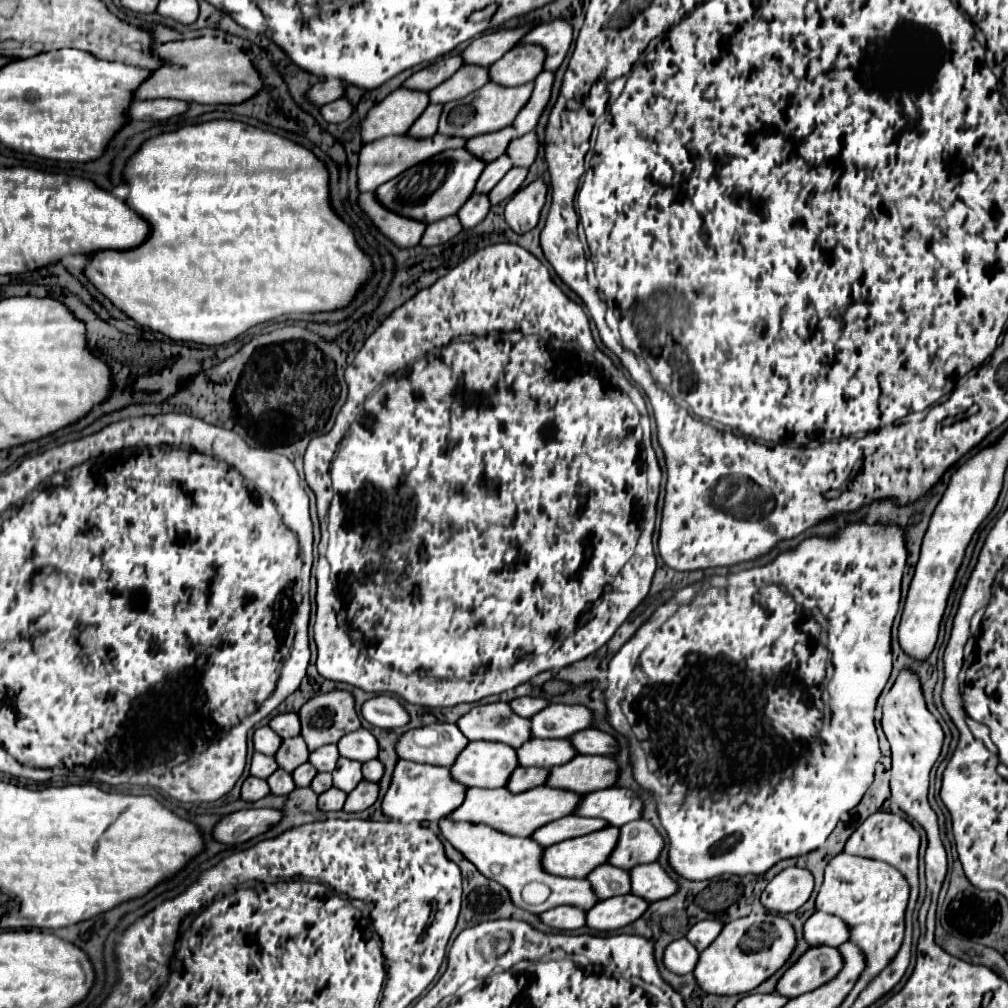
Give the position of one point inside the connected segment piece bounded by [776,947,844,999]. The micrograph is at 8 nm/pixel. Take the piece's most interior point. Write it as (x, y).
(817, 966)

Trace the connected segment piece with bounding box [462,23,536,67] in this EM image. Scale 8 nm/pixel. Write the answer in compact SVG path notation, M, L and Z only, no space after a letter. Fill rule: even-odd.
M526 23L516 29L500 29L500 31L492 31L492 33L484 33L480 37L476 37L464 49L464 55L462 55L464 63L490 67L504 53L508 53L514 45L518 45L520 37L524 37L524 33L528 33L534 27L536 27L536 23Z

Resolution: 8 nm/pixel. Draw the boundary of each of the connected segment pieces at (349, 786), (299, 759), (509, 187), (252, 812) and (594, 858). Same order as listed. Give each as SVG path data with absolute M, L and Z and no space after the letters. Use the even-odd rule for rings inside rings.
M342 757L332 775L334 775L334 787L344 793L350 793L364 779L362 777L362 763Z
M292 737L292 739L284 739L282 747L276 753L276 761L282 769L286 769L288 773L292 773L298 765L308 761L308 747L304 745L302 737Z
M512 167L512 169L506 173L506 177L496 185L496 189L492 189L492 191L488 193L488 197L490 197L492 205L498 205L500 201L504 201L504 199L512 197L512 195L522 187L522 183L524 183L526 175L528 175L528 169Z
M244 809L232 815L222 817L222 821L214 827L214 837L220 843L240 845L262 833L266 833L272 825L282 819L282 811L278 809Z
M608 827L592 835L556 843L544 849L542 865L548 873L560 877L586 877L598 865L604 865L618 845L620 829Z

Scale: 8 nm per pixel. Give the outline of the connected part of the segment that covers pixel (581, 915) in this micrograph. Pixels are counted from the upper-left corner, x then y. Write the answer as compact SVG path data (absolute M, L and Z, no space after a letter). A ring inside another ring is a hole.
M554 907L550 911L544 911L540 915L540 919L554 927L554 929L562 929L562 931L574 931L586 925L586 911L578 909L578 907Z

